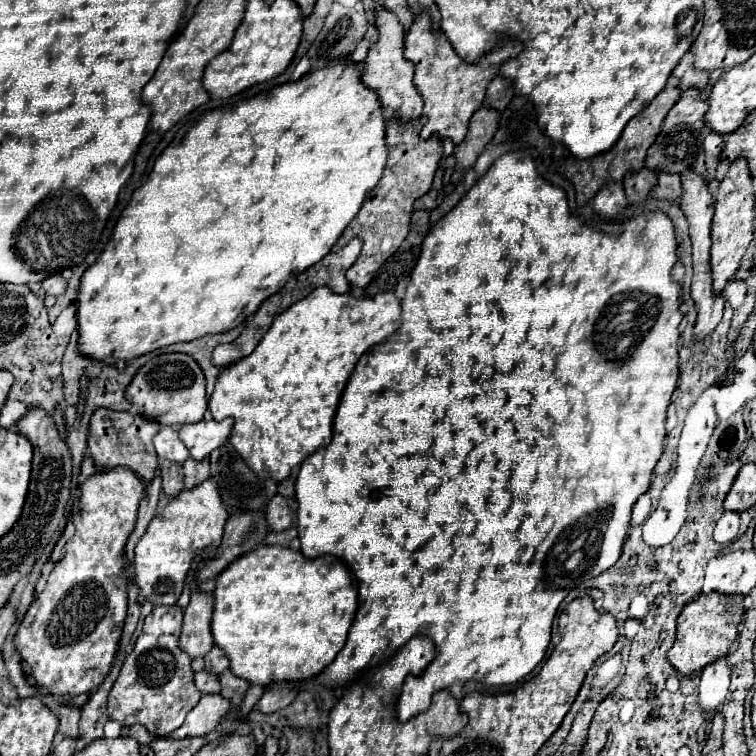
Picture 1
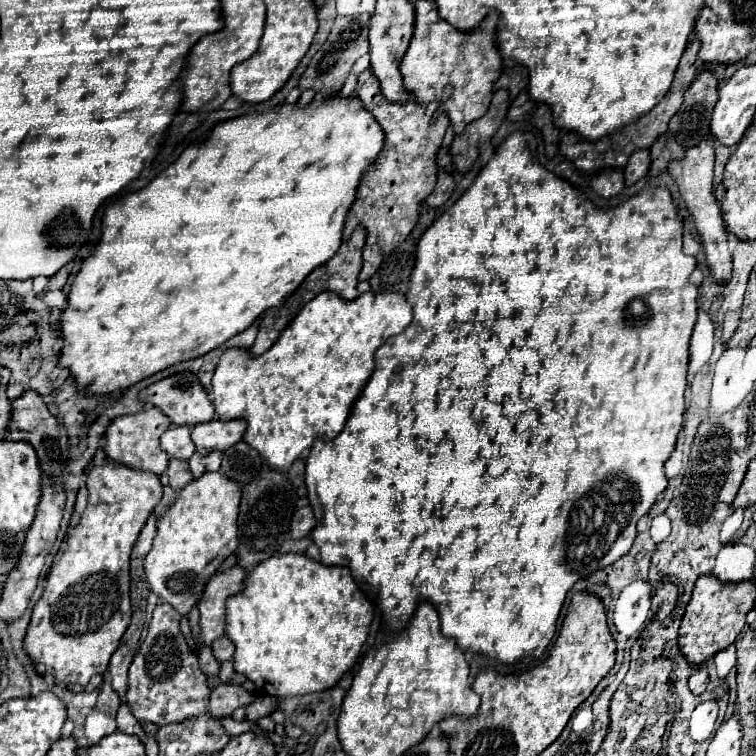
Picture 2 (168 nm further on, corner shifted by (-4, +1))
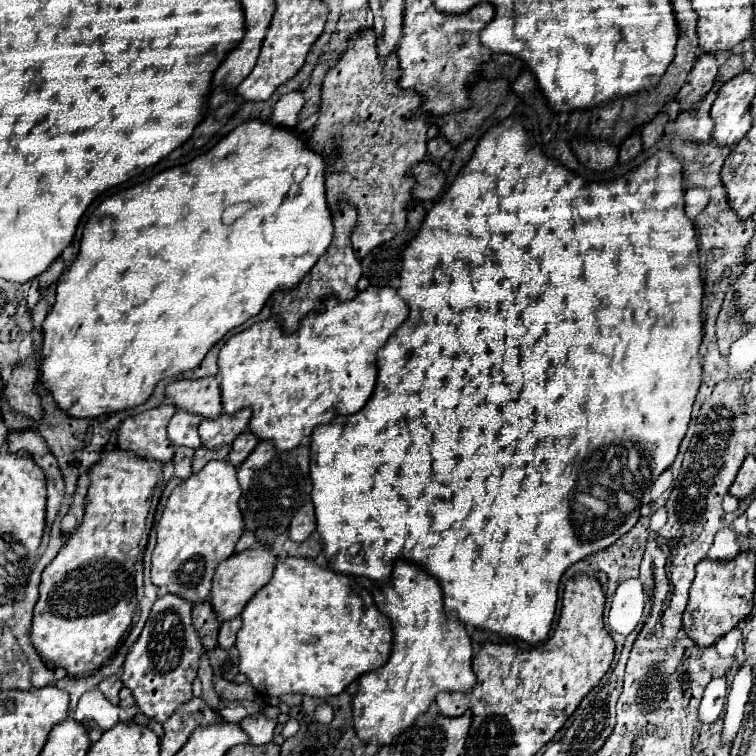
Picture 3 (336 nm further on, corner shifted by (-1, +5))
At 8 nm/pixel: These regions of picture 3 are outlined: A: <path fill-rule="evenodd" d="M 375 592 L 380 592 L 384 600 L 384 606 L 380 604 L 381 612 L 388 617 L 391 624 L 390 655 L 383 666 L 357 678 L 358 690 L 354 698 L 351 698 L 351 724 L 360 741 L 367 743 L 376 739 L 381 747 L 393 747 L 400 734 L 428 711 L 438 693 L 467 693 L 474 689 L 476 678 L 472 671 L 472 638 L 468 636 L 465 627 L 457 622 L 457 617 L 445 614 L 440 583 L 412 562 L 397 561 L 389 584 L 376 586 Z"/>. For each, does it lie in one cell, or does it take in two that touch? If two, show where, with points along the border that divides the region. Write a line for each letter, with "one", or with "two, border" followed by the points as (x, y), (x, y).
A: one

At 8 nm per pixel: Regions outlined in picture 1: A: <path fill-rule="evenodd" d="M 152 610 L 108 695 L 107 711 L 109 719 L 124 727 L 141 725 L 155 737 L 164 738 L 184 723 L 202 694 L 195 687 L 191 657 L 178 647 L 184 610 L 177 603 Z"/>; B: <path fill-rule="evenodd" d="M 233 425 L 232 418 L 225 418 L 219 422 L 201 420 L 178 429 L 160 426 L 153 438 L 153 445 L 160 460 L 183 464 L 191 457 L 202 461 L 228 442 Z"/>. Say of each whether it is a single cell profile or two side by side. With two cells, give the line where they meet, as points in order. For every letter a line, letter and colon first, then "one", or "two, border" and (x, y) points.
A: one
B: two, border (177, 429), (178, 438), (186, 446), (190, 456)

